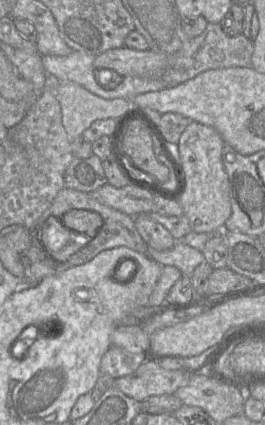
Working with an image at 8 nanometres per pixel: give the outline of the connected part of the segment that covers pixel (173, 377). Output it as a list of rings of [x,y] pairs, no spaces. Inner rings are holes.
[[[148,357],[133,373],[116,378],[114,386],[142,402],[153,395],[174,394],[192,373],[182,369],[166,369]]]

